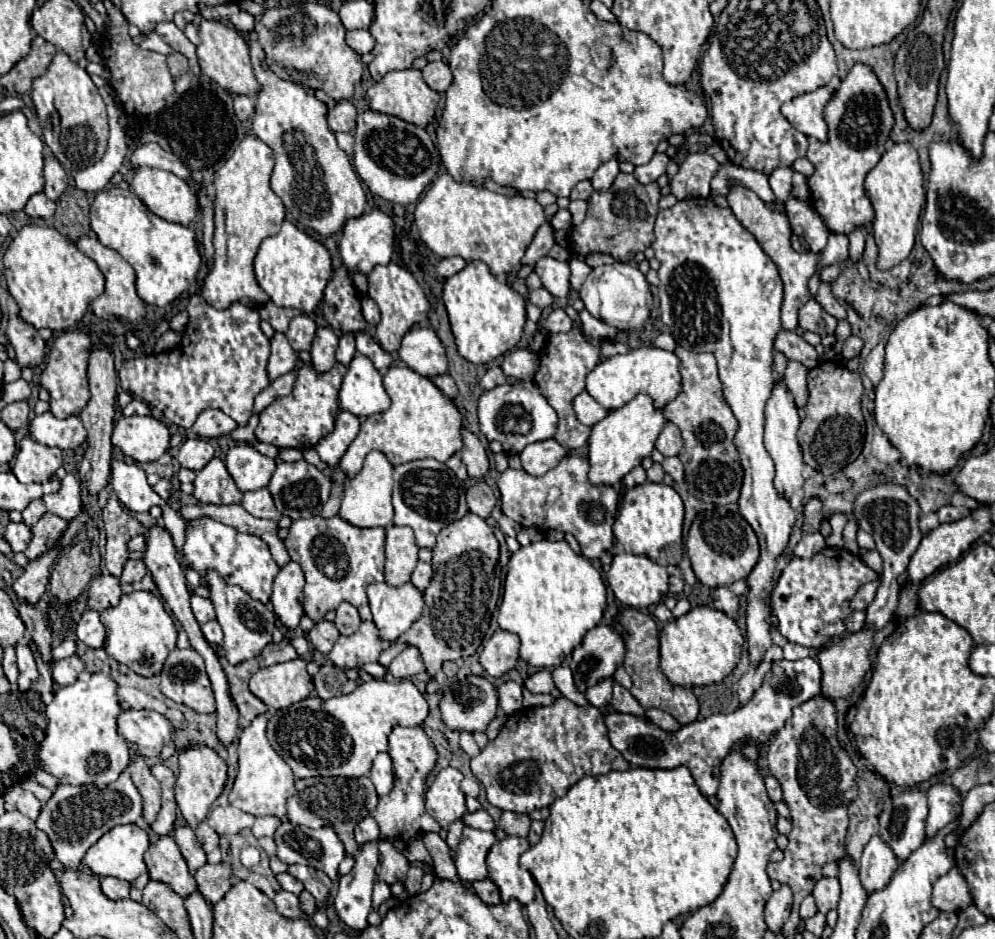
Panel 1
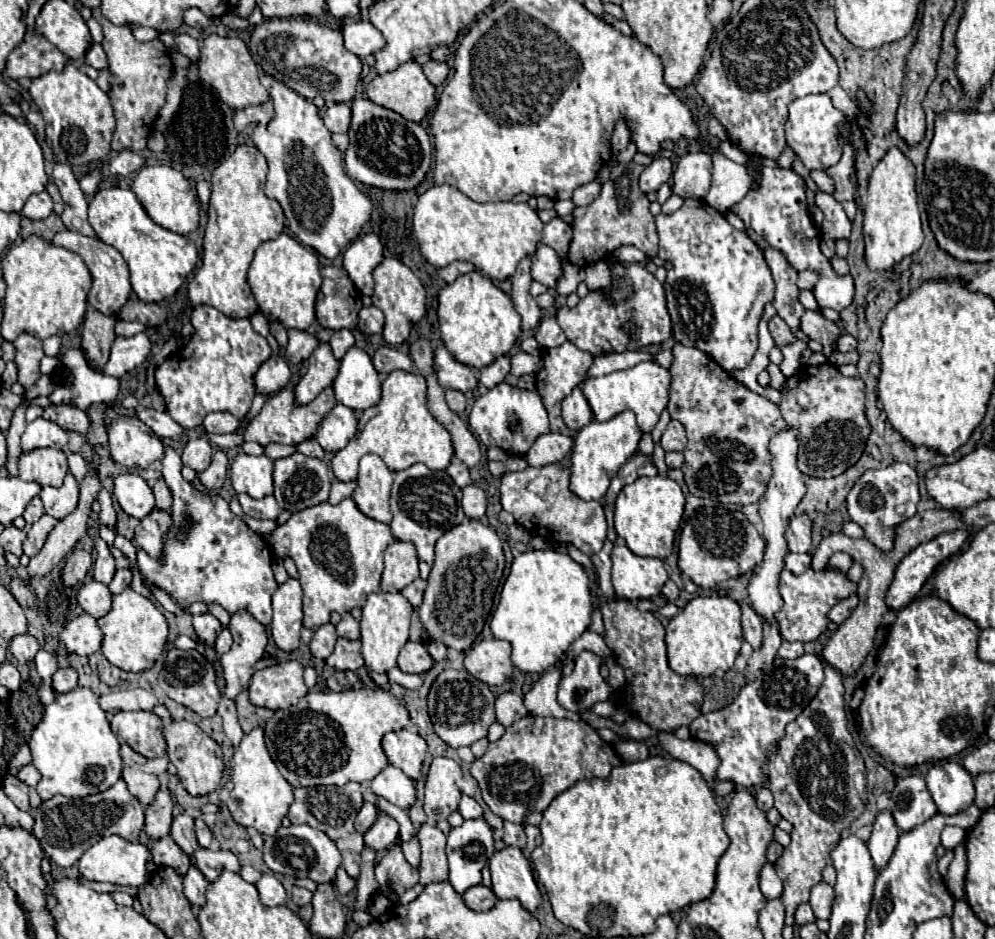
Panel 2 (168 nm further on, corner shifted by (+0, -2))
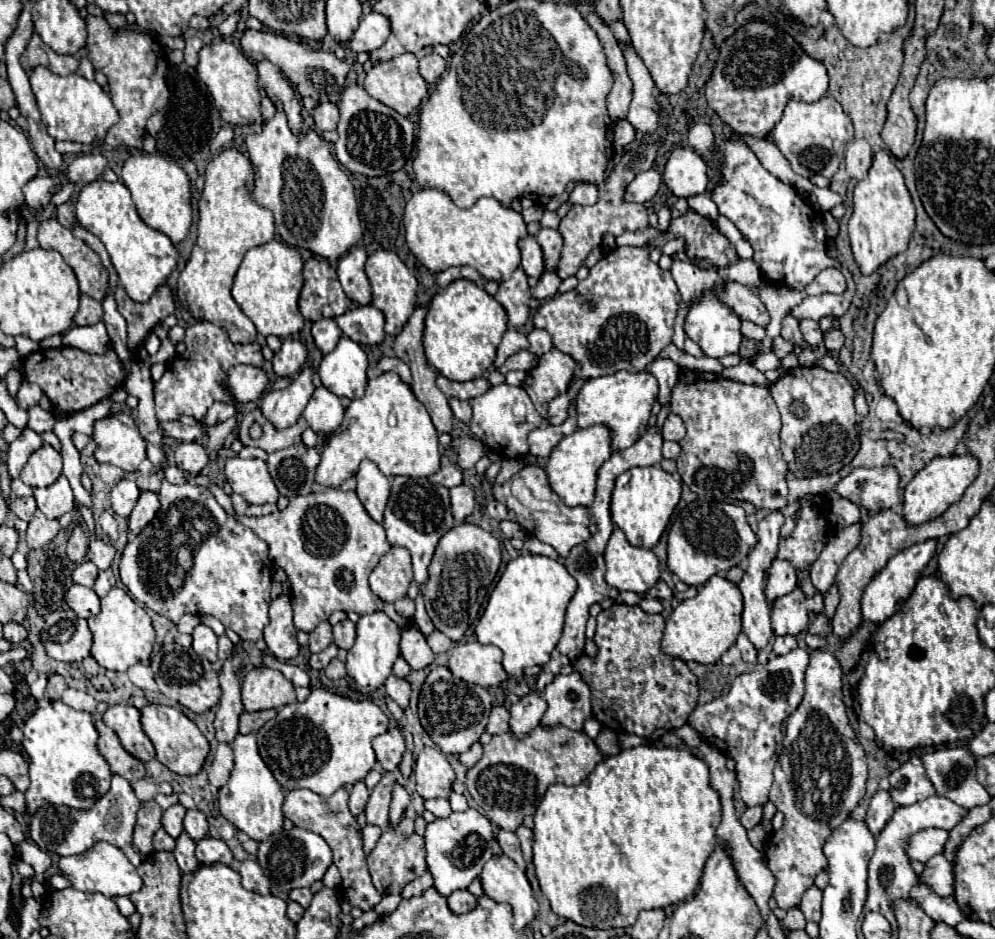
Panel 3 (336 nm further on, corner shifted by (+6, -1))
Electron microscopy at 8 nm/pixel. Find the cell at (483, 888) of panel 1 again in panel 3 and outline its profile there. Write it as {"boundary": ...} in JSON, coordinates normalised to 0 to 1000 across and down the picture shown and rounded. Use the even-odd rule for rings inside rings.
{"boundary":[[[463,947],[463,949],[455,949],[449,955],[449,962],[451,962],[451,968],[455,972],[463,974],[463,972],[471,972],[479,964],[479,957],[469,947]]]}

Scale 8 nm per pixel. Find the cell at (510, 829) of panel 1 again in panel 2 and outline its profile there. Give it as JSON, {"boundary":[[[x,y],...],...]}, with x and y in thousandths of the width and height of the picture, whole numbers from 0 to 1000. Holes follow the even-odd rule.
{"boundary":[[[508,875],[506,880],[506,895],[514,901],[522,901],[528,903],[528,886],[526,886],[526,878],[516,878],[516,875]]]}

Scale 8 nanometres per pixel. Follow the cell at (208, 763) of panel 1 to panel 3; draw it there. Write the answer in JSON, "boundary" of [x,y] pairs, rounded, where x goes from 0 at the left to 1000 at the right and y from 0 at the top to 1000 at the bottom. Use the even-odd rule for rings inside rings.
{"boundary":[[[148,749],[142,755],[142,772],[148,785],[154,789],[154,796],[158,800],[158,808],[170,817],[172,821],[180,825],[198,825],[200,819],[206,813],[206,806],[210,802],[210,791],[206,783],[200,778],[200,774],[184,761],[184,757],[170,753],[170,751],[158,751],[158,749]]]}

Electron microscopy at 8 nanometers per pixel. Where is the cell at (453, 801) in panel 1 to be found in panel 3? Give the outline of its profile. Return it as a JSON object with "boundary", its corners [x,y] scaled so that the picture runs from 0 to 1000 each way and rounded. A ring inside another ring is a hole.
{"boundary":[[[427,796],[419,806],[417,830],[419,830],[419,845],[425,851],[435,849],[449,851],[453,847],[453,834],[457,832],[457,823],[447,802],[443,802],[439,796]]]}

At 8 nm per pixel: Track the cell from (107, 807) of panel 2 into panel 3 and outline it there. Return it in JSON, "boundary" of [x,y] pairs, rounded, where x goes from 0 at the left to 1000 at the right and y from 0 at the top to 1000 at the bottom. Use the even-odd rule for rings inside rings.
{"boundary":[[[114,825],[112,840],[89,864],[73,864],[69,859],[45,859],[31,870],[31,894],[47,908],[57,911],[81,911],[99,896],[108,896],[122,904],[134,921],[140,921],[144,913],[134,902],[134,881],[138,874],[142,853],[136,849],[132,834],[120,825]]]}

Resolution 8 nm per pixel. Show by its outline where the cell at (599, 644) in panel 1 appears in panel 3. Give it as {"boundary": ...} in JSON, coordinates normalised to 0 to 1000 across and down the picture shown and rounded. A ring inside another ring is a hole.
{"boundary":[[[576,715],[574,719],[560,719],[546,734],[550,755],[546,759],[546,774],[566,772],[574,778],[586,778],[588,766],[594,764],[594,738],[590,727]]]}

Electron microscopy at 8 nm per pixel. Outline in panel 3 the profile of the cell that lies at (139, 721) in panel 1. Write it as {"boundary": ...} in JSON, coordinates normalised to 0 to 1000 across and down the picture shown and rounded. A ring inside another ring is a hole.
{"boundary":[[[126,749],[114,751],[104,759],[104,770],[118,781],[124,798],[146,813],[156,808],[156,798],[146,778],[142,776],[140,766],[142,766],[140,755]]]}

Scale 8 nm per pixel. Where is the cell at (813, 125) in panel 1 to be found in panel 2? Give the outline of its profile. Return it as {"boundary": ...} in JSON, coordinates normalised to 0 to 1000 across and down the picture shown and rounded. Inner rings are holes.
{"boundary":[[[813,100],[793,111],[793,134],[795,136],[789,136],[791,151],[793,151],[793,158],[805,168],[805,173],[813,181],[819,181],[819,179],[829,181],[843,173],[845,158],[847,158],[843,132],[847,130],[847,126],[849,121],[837,113],[831,100]]]}

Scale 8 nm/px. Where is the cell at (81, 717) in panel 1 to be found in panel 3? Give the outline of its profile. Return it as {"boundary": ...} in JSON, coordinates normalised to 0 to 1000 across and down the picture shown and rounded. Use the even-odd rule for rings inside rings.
{"boundary":[[[63,747],[43,749],[23,774],[23,798],[29,806],[31,836],[25,842],[27,866],[47,857],[65,857],[71,862],[91,862],[97,851],[110,842],[112,819],[97,800],[97,776],[87,757],[75,757]]]}

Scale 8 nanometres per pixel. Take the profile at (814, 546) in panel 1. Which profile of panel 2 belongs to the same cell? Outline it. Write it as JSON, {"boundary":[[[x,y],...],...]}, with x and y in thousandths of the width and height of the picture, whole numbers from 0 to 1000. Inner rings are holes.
{"boundary":[[[793,588],[789,592],[789,605],[799,609],[799,611],[809,609],[813,603],[815,603],[815,590],[813,588],[809,588],[809,590],[797,590],[797,588]]]}

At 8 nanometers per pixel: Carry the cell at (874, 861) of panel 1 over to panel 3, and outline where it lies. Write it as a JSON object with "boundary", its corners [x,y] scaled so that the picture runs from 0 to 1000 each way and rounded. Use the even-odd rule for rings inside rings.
{"boundary":[[[881,842],[875,849],[869,874],[871,874],[877,889],[883,889],[885,881],[889,881],[889,876],[895,872],[897,864],[899,864],[899,855],[897,855],[893,842]]]}

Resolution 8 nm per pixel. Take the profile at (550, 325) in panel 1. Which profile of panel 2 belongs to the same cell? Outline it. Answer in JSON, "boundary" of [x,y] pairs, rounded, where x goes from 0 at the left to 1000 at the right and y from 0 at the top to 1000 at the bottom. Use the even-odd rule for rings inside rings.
{"boundary":[[[550,337],[550,339],[544,341],[544,345],[542,345],[540,354],[538,354],[538,360],[546,371],[558,371],[558,368],[562,368],[562,366],[566,366],[570,362],[568,354],[560,345],[558,337]]]}

